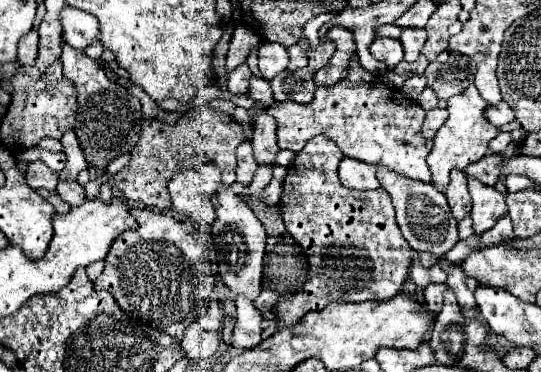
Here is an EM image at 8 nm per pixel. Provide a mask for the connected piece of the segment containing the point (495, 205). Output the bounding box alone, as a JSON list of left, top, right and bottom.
[468,178,508,234]

